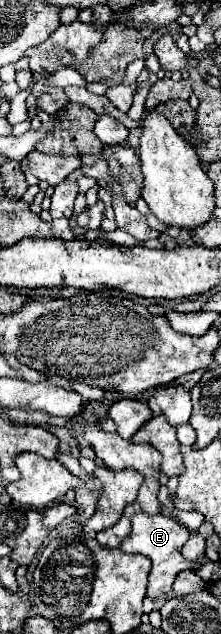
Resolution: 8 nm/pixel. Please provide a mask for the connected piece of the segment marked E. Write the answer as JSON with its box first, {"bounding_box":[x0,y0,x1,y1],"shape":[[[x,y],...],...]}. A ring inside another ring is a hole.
{"bounding_box":[120,512,192,598],"shape":[[[140,512],[132,518],[132,532],[122,542],[120,550],[132,552],[132,554],[144,554],[152,560],[152,570],[150,570],[150,580],[148,580],[148,596],[150,598],[162,598],[162,596],[170,594],[172,582],[178,576],[178,572],[192,568],[192,562],[186,562],[186,558],[180,552],[188,538],[190,538],[188,528],[170,516],[164,516],[164,514],[150,516],[146,512]]]}

